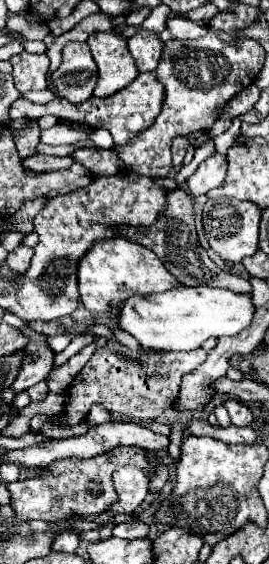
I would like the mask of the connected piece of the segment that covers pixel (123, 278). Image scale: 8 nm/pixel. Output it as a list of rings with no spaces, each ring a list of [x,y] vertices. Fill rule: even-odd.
[[[118,237],[106,243],[96,243],[82,257],[78,267],[78,287],[80,301],[88,311],[92,311],[94,315],[118,317],[118,309],[122,307],[122,301],[126,301],[126,297],[170,291],[178,287],[178,281],[174,281],[174,275],[166,269],[166,265],[156,257],[154,251],[140,243]]]

